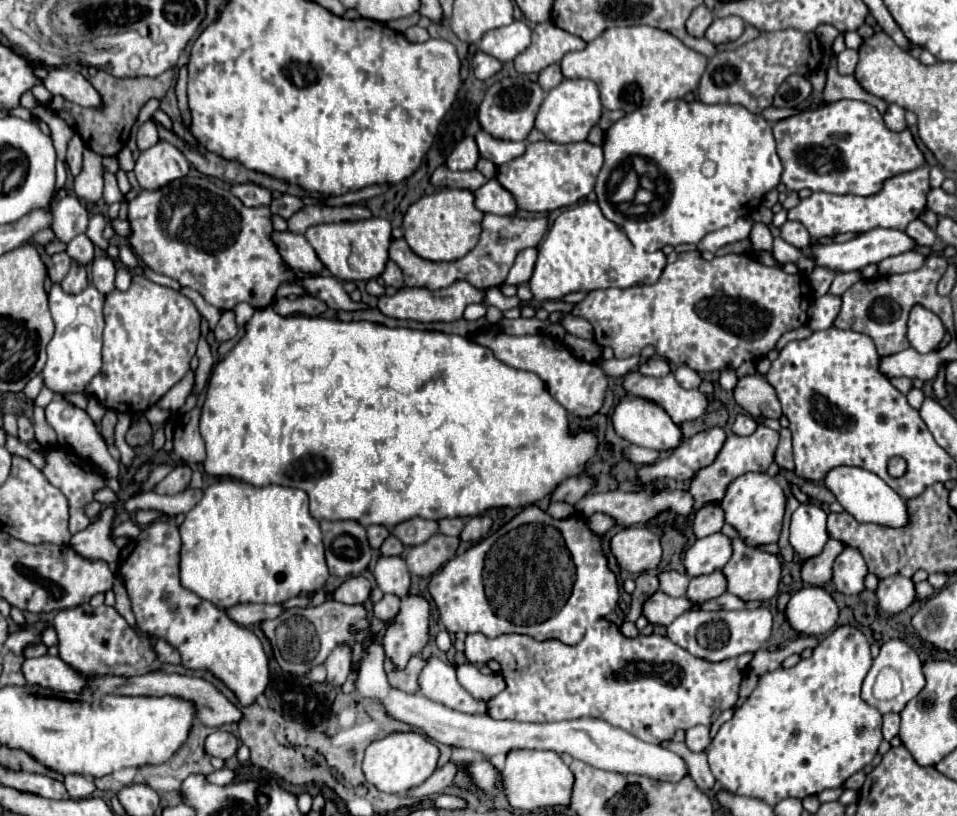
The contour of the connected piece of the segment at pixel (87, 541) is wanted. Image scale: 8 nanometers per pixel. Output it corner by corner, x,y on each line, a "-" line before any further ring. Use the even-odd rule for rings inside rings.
104,508
96,522
92,522
86,530
72,536
70,546
86,560
102,560
116,562
120,558
120,550
116,548
110,536
110,522
114,516
114,508

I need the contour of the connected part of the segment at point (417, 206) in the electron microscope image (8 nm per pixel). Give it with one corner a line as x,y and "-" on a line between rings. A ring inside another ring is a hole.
440,190
422,196
404,214
404,240
410,244
412,252
424,260
432,262
452,262
466,256
478,242
480,222
484,214
474,206
474,196
470,190

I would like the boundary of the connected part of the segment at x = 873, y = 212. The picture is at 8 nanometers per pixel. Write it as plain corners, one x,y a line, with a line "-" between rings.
922,164
916,170
900,172
884,180
882,188
874,196
838,196
828,192
812,192
812,196
800,200
798,206
788,210
788,220
802,222
812,238
836,236
844,232
868,232
876,226
906,230
908,222
918,218
926,206
926,194
930,190
930,164

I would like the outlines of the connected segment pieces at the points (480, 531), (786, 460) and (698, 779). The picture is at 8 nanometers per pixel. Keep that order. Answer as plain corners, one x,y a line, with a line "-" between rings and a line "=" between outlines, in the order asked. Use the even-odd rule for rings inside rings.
474,516
466,522
460,538
466,540
466,542
478,542
488,534
490,528
492,528
492,518
490,516
=
788,428
780,430
780,444
774,456
774,462
784,468
784,470
794,470
794,460
792,460
792,434
=
666,740
662,742
662,746
666,746
668,750
676,752
678,756
682,756
686,760
686,766
688,766
688,774
692,776
692,780
696,782
696,786
702,790
702,792
712,792
714,790
714,776
710,772
710,766
708,766
708,760
706,760
706,754
700,752
700,754
694,754
686,748
684,742
672,742
672,740

